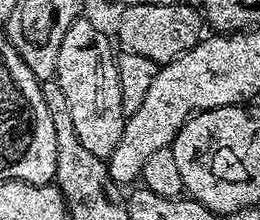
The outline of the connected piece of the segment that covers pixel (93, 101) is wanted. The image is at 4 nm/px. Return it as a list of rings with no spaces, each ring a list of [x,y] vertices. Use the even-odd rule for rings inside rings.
[[[86,17],[76,19],[66,30],[58,48],[54,80],[61,86],[70,109],[78,140],[94,156],[108,160],[122,137],[125,113],[122,109],[122,85],[118,85],[117,52],[112,51],[113,40]]]

